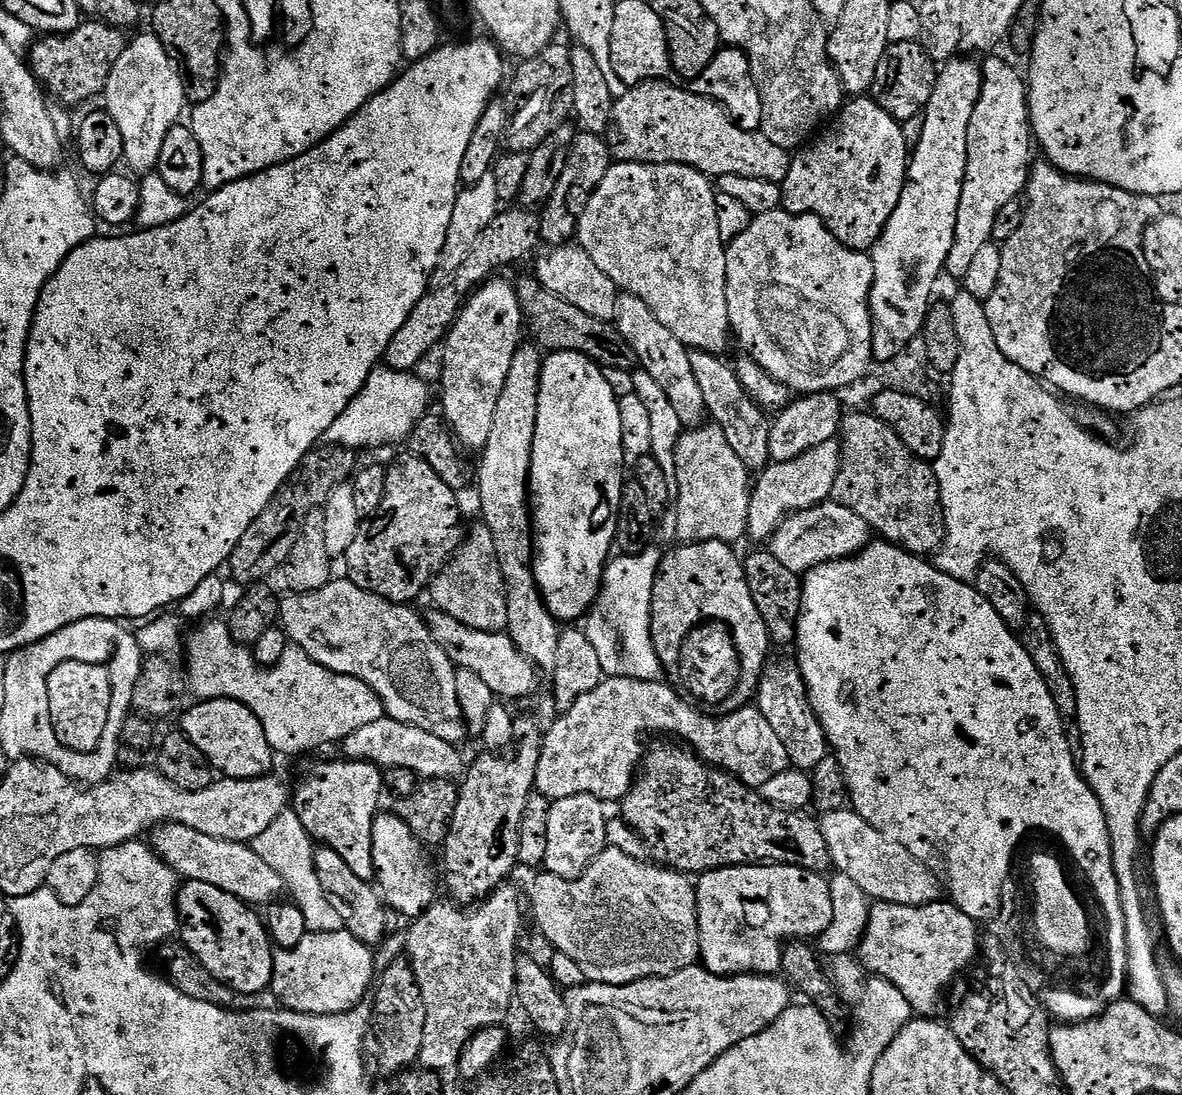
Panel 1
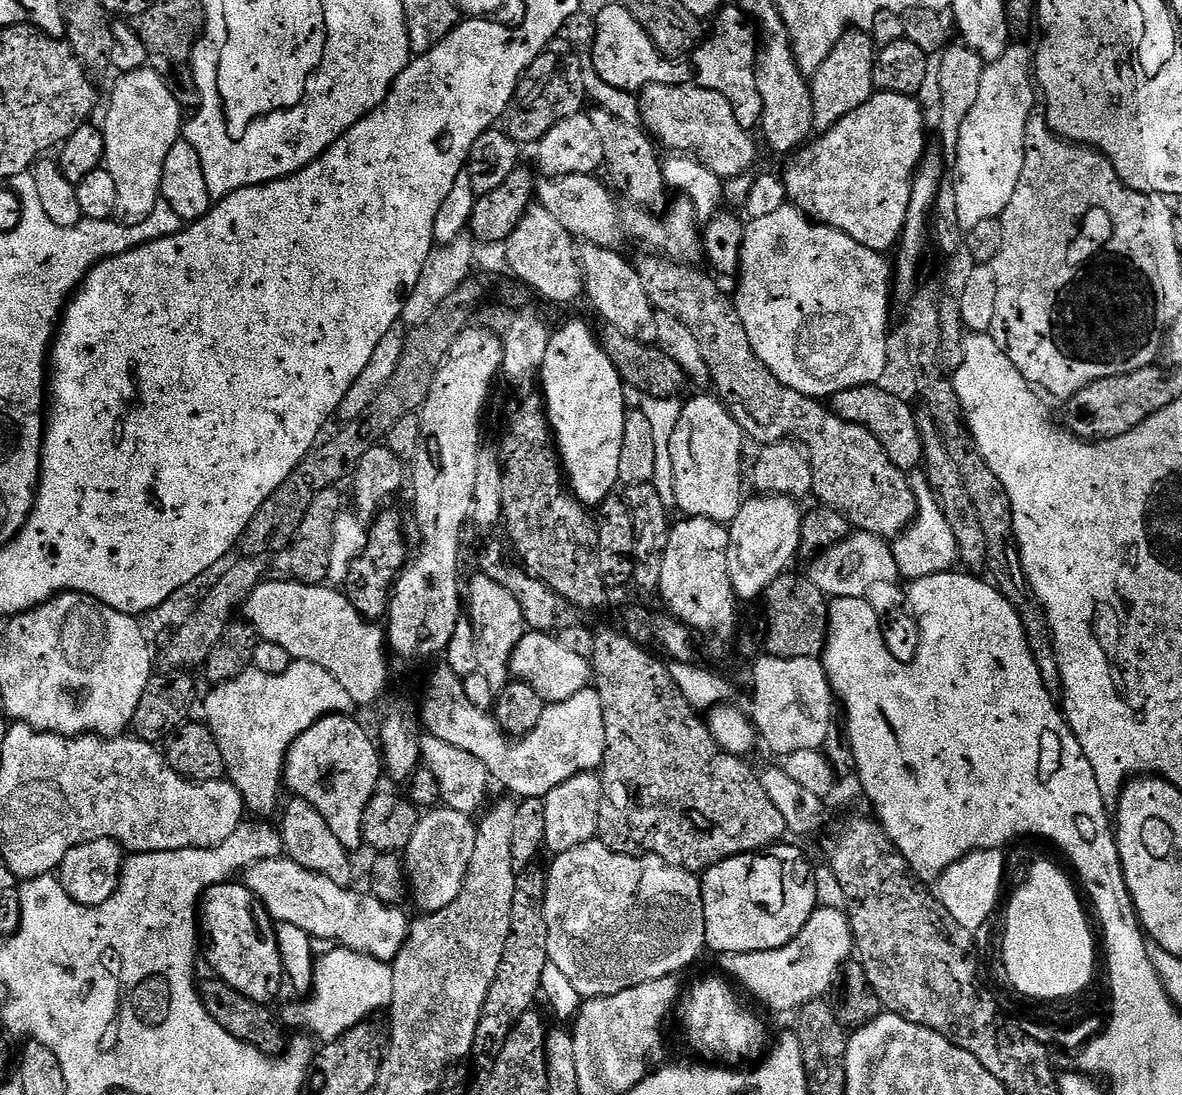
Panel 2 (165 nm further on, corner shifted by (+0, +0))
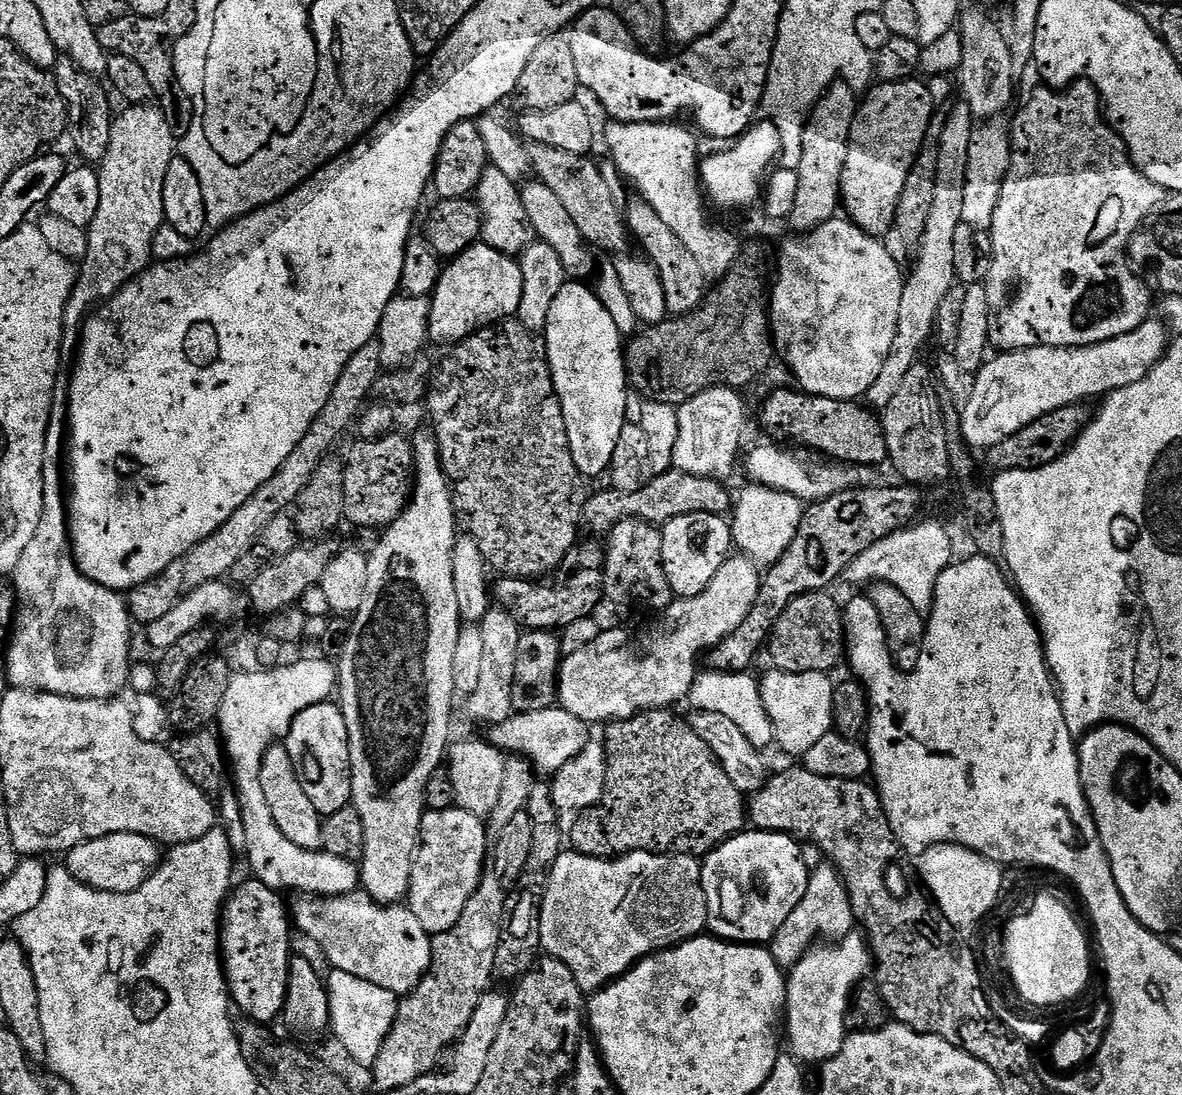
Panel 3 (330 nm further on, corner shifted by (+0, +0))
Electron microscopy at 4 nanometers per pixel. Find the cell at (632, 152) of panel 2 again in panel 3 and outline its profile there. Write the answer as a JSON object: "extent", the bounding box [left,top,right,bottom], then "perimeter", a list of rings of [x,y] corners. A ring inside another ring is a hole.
{"extent":[626,198,706,317],"perimeter":[[[633,198],[626,204],[626,223],[628,231],[641,244],[643,255],[652,261],[658,270],[658,278],[662,278],[662,290],[666,292],[666,306],[673,317],[685,316],[688,312],[693,312],[699,308],[706,295],[706,277],[702,274],[702,269],[698,266],[698,261],[686,246],[682,246],[682,241],[678,239],[678,234],[654,214],[654,206],[650,206],[644,200]]]}

